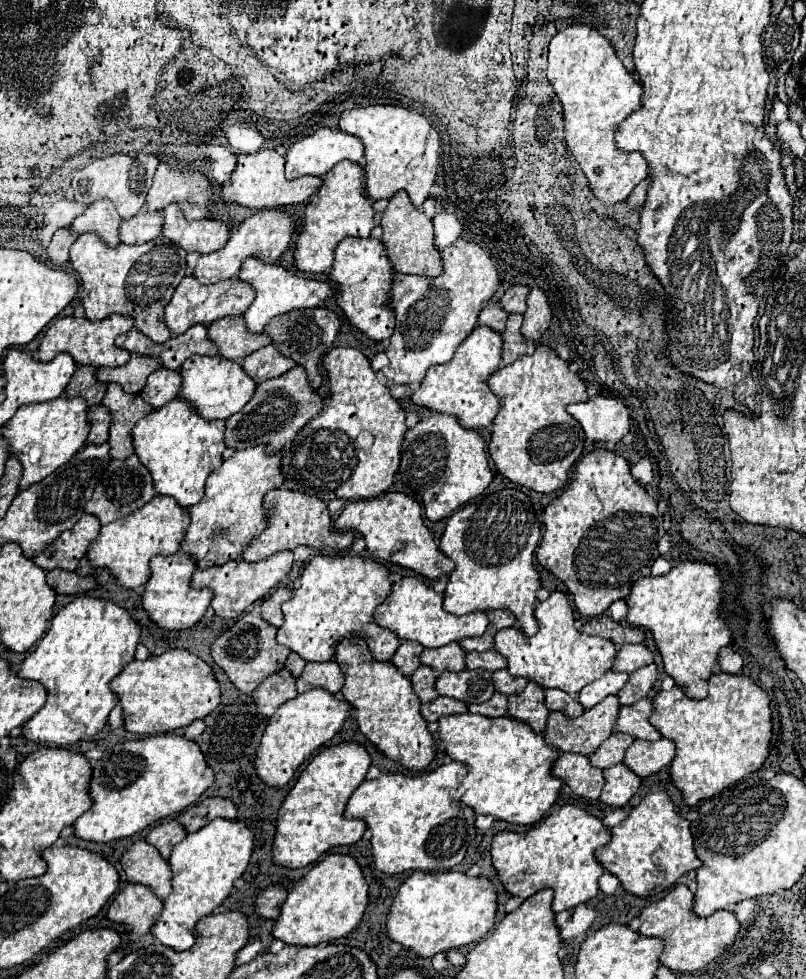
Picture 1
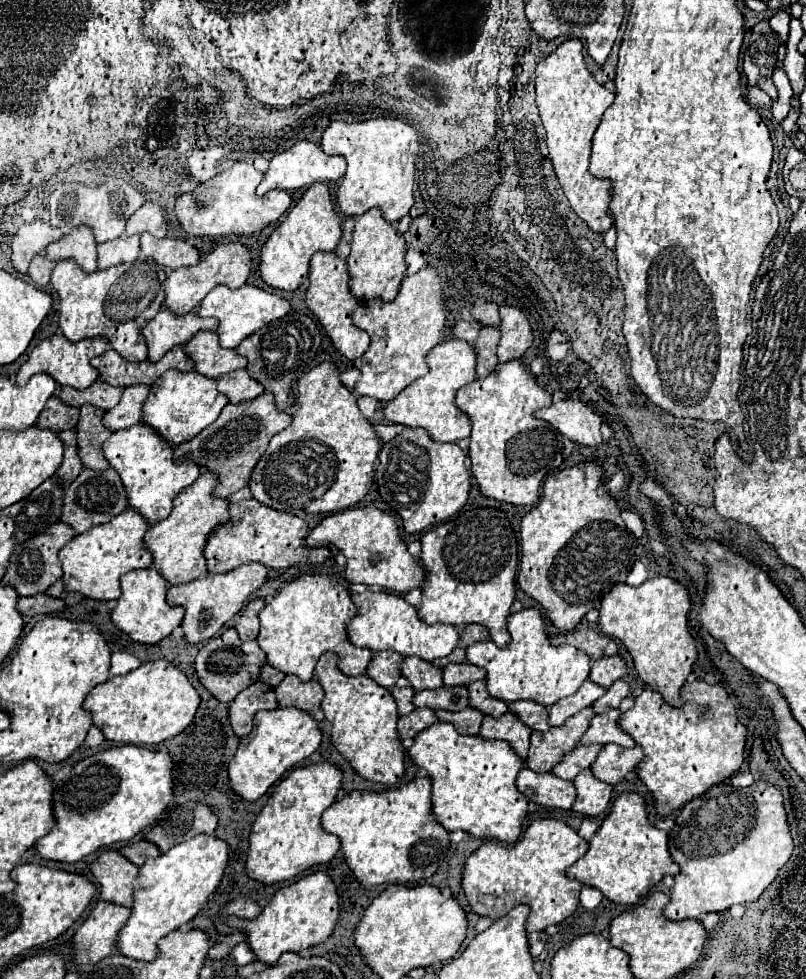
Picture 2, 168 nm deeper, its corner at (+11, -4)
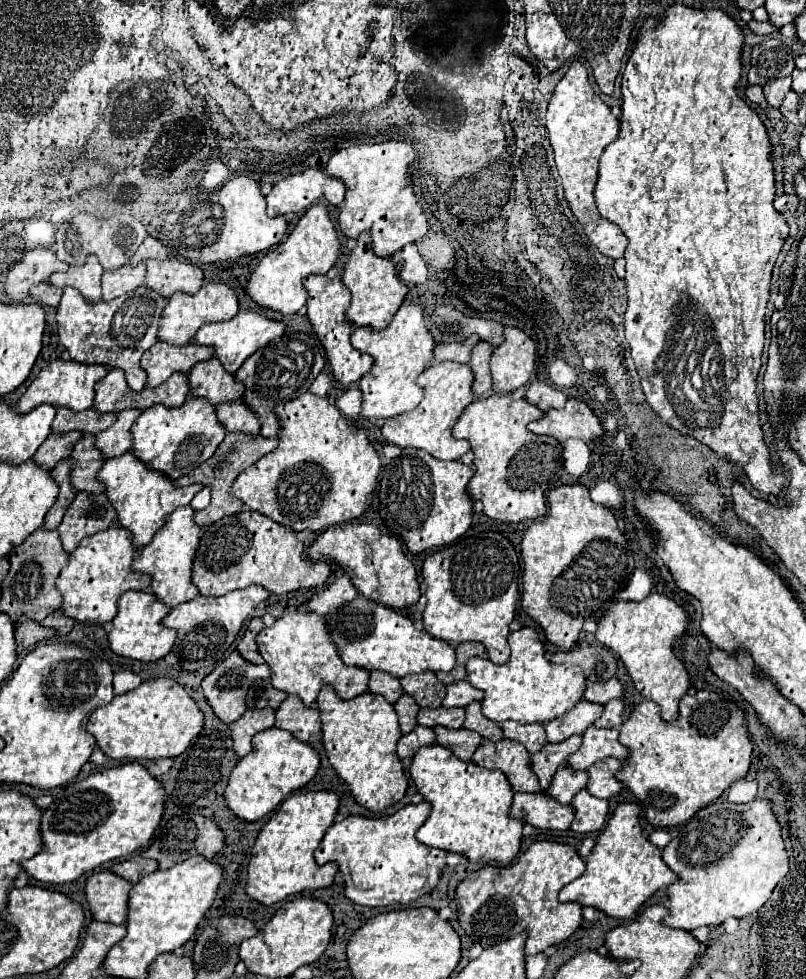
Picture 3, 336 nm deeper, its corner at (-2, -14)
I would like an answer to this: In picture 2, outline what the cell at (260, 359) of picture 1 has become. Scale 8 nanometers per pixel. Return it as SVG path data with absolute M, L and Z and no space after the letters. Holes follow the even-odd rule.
M242 368L242 370L234 370L234 372L220 376L218 378L218 392L228 396L230 404L238 404L238 402L254 400L256 396L264 394L264 388L256 380L252 380L248 376L248 372Z

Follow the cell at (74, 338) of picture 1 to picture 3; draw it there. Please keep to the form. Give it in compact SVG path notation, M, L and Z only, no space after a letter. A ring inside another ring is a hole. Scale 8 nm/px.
M51 360L31 382L31 386L25 390L25 394L19 398L17 410L29 412L39 404L53 404L53 406L69 406L71 410L87 410L93 406L93 394L95 394L95 382L101 380L107 374L109 366L101 364L81 364L75 360Z

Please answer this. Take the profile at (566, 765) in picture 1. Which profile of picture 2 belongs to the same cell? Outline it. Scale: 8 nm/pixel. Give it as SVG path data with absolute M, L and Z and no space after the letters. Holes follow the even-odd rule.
M528 768L518 774L516 788L522 792L530 802L536 802L544 808L562 808L570 810L572 802L576 800L576 790L572 782L558 780L552 772L538 774Z

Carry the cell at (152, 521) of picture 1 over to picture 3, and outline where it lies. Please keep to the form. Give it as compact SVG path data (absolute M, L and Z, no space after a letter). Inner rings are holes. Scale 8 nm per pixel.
M111 526L105 532L99 532L91 538L85 538L85 542L81 544L81 548L77 548L75 552L71 552L69 564L61 570L59 580L57 580L57 588L63 594L63 612L79 622L99 622L105 624L109 620L113 620L117 616L117 598L121 598L123 592L127 590L147 590L151 584L151 576L143 574L143 572L133 572L131 570L131 562L137 556L137 546L133 544L133 536L127 528L123 526Z

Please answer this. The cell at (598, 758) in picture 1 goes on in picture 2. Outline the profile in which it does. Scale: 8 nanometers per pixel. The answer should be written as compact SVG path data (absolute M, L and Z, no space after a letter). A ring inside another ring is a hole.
M576 746L572 752L564 754L564 760L552 768L552 774L562 780L574 780L574 776L582 770L586 770L598 756L602 746Z

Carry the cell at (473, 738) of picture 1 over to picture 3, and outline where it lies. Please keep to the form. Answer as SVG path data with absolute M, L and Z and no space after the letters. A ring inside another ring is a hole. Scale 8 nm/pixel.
M431 744L431 746L417 750L417 754L413 756L409 774L413 782L417 784L417 790L423 794L423 798L433 804L433 810L427 822L417 830L419 842L423 842L425 846L465 854L471 862L487 864L489 860L495 860L501 864L511 864L511 860L521 850L523 822L509 816L509 808L513 804L515 792L513 792L511 782L501 770L485 770L471 760L459 760L451 750L447 750L441 744Z

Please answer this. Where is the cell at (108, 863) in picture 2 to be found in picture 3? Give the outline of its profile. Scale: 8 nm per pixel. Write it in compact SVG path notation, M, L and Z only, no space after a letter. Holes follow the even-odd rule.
M99 870L93 876L89 876L85 884L85 894L93 918L113 924L125 924L131 888L133 882L119 878L111 870Z

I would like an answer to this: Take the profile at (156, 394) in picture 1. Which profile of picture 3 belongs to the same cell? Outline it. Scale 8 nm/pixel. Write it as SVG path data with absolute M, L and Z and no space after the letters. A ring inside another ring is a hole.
M139 408L123 410L111 428L97 434L95 446L99 446L99 450L105 454L105 458L113 458L113 456L119 456L119 454L131 450L131 446L133 446L131 426L141 416L141 412L143 410L139 410Z

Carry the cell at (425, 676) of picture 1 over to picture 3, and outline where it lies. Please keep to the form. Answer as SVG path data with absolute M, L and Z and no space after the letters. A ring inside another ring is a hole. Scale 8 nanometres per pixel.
M405 694L397 704L395 704L395 712L399 716L399 726L401 726L401 732L407 734L411 732L415 726L417 726L417 712L419 712L419 706L417 702Z

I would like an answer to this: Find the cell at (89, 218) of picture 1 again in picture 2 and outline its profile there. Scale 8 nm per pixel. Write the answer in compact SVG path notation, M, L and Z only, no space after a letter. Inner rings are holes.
M88 226L74 228L68 236L46 248L48 260L76 260L84 272L96 272L96 242Z

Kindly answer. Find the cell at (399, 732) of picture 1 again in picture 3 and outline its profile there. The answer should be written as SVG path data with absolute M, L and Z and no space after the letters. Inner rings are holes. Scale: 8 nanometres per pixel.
M321 688L317 708L323 720L323 744L335 772L349 784L359 804L373 812L381 812L399 802L409 786L401 758L397 758L397 742L401 738L399 718L381 694L365 692L351 700L341 700L337 692Z

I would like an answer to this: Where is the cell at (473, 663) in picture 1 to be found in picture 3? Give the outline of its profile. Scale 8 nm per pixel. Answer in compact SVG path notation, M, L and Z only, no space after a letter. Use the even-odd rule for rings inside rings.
M467 680L461 682L453 682L447 686L447 696L443 700L445 708L455 708L455 706L469 706L475 700L481 700L485 694L481 694L481 690L473 688Z

